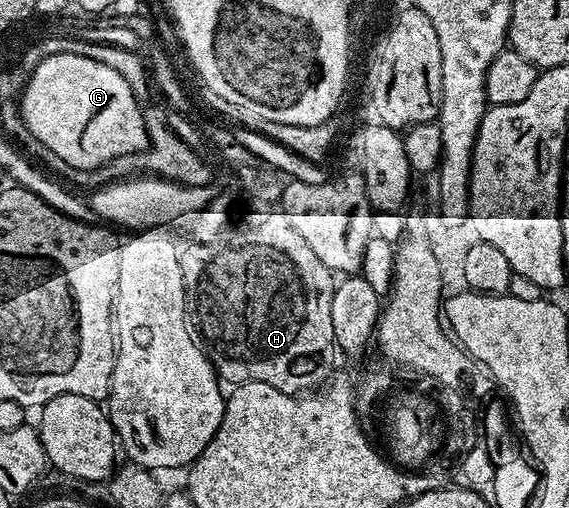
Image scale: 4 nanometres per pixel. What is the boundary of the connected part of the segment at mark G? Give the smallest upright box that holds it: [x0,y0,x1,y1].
[19,53,147,169]

